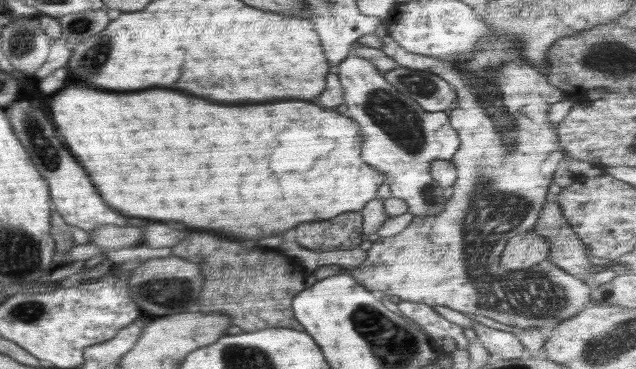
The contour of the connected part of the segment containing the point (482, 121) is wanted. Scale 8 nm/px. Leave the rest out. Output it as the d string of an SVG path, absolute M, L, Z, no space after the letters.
M384 22L376 30L376 33L374 33L380 37L383 43L383 47L380 47L380 49L382 49L388 57L394 58L394 61L396 61L398 65L420 71L428 70L430 73L438 75L444 82L448 82L451 88L456 91L460 106L452 110L449 115L449 120L452 129L457 131L457 135L460 138L460 147L456 150L456 153L451 159L457 171L457 180L453 185L454 190L452 196L447 199L444 211L440 213L440 215L426 215L421 218L413 217L410 225L408 225L402 233L393 235L392 237L379 238L372 245L368 246L366 259L360 263L358 267L349 270L349 272L351 276L356 279L358 284L366 288L367 291L376 292L377 294L382 293L387 296L397 296L401 300L425 303L425 305L430 307L446 306L462 314L472 316L473 318L481 317L492 319L498 323L522 328L523 330L526 330L527 327L542 327L549 330L566 320L570 320L570 318L574 318L587 304L590 304L592 285L582 283L575 275L566 274L561 267L552 267L552 261L551 263L540 262L540 267L532 267L532 271L506 271L504 267L500 265L500 256L502 255L507 241L511 237L532 231L541 209L545 206L548 186L552 183L556 165L558 165L563 158L563 151L557 131L550 123L550 120L548 120L547 112L550 109L550 105L565 99L564 91L553 88L550 83L546 81L546 75L540 73L521 57L521 45L519 45L519 43L515 43L515 41L509 39L507 35L495 31L493 27L489 28L491 29L491 35L489 35L487 39L481 39L481 41L477 43L477 47L473 49L471 57L465 59L465 61L444 61L443 59L436 59L428 55L418 55L417 53L406 51L390 37Z

